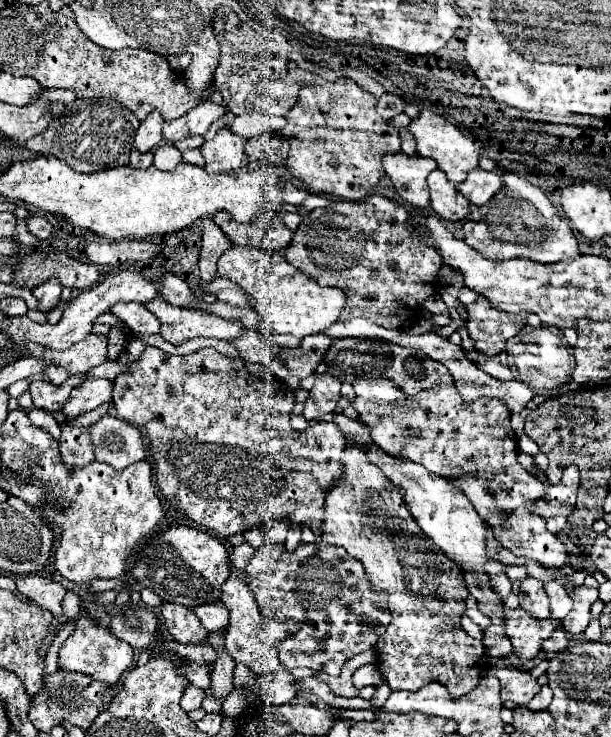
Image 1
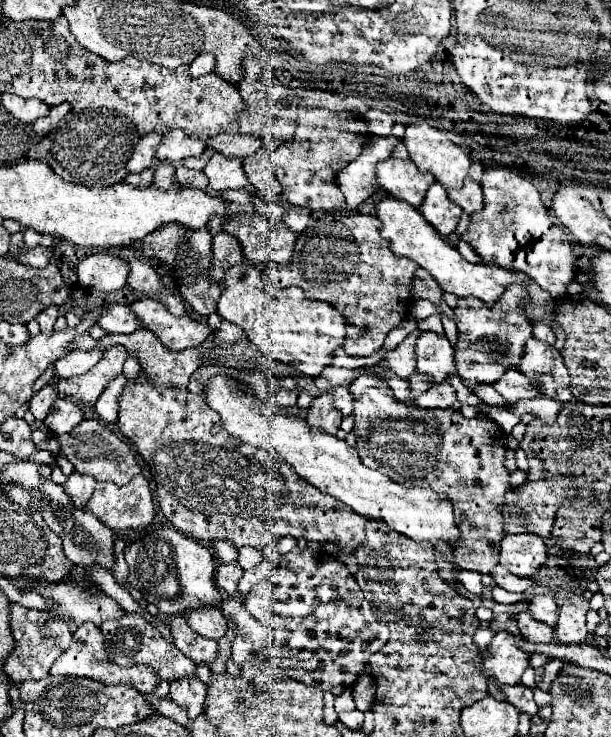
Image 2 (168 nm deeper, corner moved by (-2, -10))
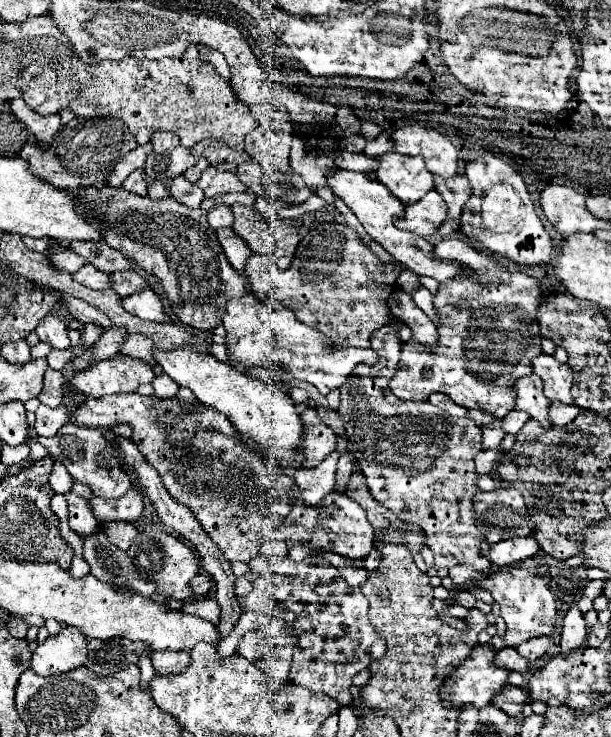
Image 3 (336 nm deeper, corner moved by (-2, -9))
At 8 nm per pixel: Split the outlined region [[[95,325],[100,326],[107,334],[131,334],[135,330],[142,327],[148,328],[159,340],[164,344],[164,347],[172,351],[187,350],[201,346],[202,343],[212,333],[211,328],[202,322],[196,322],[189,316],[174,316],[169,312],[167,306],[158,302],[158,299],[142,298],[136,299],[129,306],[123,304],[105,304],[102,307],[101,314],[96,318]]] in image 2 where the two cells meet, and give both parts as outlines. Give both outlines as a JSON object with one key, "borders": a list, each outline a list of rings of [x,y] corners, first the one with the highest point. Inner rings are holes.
{"borders":[[[[156,298],[136,299],[129,306],[135,317],[142,321],[143,327],[151,330],[164,347],[172,351],[201,346],[212,333],[207,324],[196,322],[187,315],[174,316]]],[[[105,304],[101,314],[96,318],[95,325],[100,326],[107,334],[131,334],[143,327],[142,321],[135,317],[130,306],[123,304]]]]}

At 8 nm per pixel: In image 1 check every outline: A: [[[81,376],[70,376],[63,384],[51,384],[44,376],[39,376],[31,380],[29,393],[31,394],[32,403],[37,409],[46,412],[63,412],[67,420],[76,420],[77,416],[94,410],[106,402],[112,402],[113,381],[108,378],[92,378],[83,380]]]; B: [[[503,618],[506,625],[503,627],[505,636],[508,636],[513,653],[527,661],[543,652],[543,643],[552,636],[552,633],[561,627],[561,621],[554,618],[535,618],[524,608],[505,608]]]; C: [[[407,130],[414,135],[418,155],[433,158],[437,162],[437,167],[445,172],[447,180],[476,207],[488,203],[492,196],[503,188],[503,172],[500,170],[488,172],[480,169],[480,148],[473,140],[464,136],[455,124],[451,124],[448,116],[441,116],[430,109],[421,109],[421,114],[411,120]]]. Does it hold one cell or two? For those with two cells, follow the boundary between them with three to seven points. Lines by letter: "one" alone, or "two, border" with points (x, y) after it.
A: two, border (83, 380), (71, 391), (61, 410)
B: one
C: two, border (479, 167), (472, 170), (456, 186)

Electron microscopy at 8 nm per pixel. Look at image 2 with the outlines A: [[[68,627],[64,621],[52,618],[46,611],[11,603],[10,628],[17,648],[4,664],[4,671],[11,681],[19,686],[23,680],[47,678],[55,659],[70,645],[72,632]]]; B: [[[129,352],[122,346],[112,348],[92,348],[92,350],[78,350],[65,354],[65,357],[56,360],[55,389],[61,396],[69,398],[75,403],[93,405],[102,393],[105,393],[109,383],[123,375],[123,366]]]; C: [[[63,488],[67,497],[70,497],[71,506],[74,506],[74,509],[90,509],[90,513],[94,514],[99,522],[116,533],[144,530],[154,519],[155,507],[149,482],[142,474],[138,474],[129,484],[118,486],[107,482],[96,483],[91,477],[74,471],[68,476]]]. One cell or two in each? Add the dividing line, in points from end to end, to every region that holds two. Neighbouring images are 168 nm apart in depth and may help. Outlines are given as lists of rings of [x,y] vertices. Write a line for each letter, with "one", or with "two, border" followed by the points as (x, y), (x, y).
A: one
B: two, border (105, 350), (101, 358), (84, 373), (56, 379)
C: two, border (97, 483), (93, 487), (87, 508)

